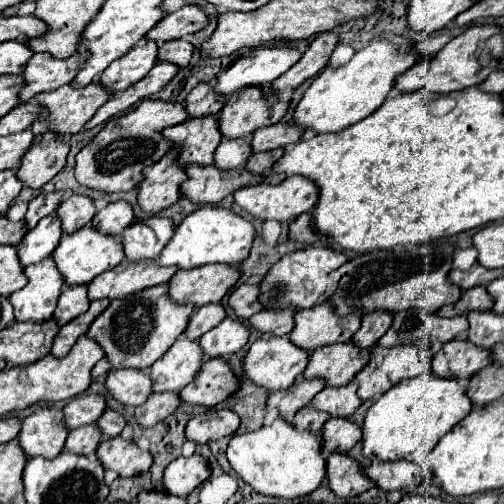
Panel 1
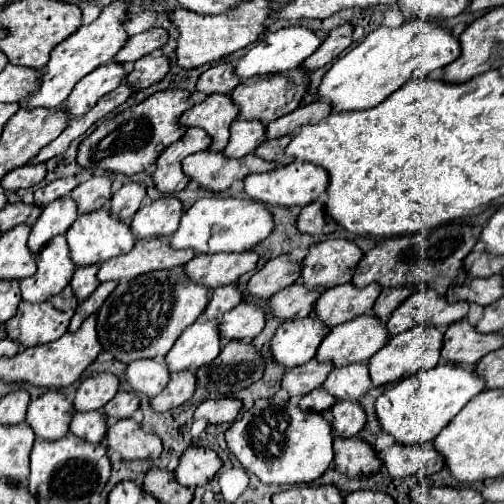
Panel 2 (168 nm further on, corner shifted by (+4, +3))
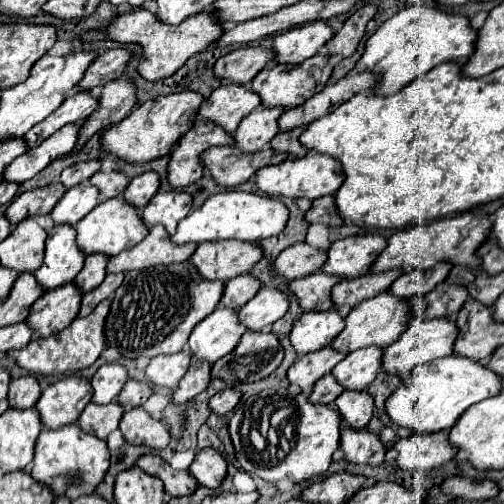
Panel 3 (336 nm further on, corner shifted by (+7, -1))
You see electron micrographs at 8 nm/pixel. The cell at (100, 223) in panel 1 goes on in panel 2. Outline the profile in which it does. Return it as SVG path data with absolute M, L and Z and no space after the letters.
M126 183L120 191L114 193L110 201L110 211L122 221L130 221L134 213L140 209L146 197L146 185L142 183Z

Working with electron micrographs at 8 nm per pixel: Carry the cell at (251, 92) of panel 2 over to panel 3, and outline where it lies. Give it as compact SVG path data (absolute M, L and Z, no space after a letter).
M317 53L315 57L299 63L299 65L275 65L275 67L265 67L255 75L251 81L251 91L261 97L263 107L283 107L283 109L293 109L303 105L315 91L317 91L317 81L315 81L315 71L323 71L329 67L331 59L325 53Z

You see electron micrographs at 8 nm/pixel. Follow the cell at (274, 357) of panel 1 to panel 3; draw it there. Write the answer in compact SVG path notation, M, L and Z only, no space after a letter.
M329 309L325 313L303 313L299 321L293 323L289 341L299 357L327 347L343 329L343 319L337 311Z

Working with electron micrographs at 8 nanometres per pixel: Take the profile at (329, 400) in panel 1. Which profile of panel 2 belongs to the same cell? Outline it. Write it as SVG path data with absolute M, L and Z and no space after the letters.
M368 363L344 365L342 369L332 369L328 379L324 381L328 393L332 393L336 399L348 399L348 401L360 401L370 389L370 385L372 383L368 375Z

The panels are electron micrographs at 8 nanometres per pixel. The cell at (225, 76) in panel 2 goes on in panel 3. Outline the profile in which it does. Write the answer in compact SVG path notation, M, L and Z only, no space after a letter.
M243 47L221 57L213 73L221 81L231 81L235 85L249 85L249 81L271 61L271 51L261 47Z

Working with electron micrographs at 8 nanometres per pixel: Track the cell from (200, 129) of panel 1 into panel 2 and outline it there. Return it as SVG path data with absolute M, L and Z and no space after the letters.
M212 93L202 103L190 107L182 117L180 123L186 127L204 127L206 133L212 137L212 151L224 149L230 137L230 123L238 117L236 105L232 105L230 95Z

